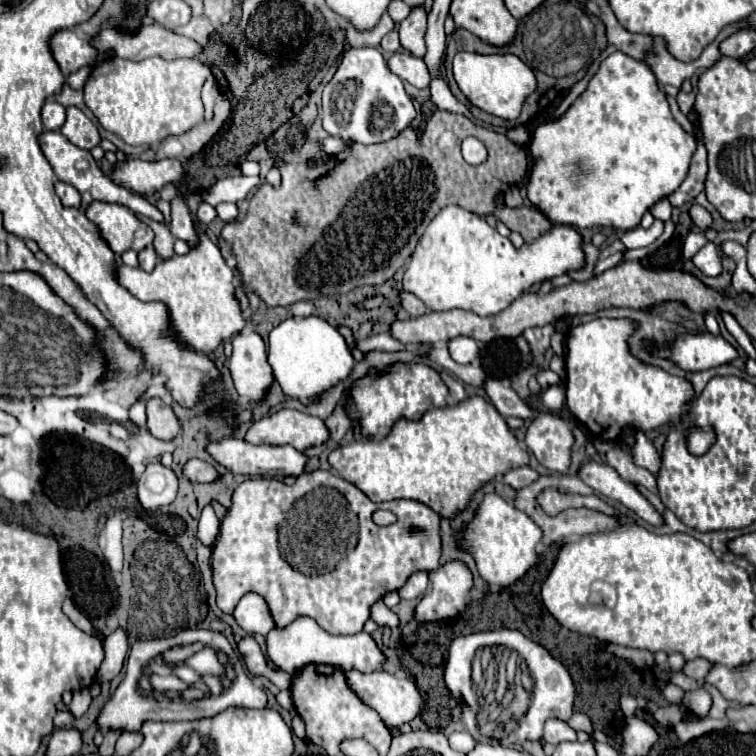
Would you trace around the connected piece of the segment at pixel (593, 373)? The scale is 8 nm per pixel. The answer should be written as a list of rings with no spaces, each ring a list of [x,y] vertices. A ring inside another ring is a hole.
[[[594,319],[574,327],[566,337],[568,343],[566,403],[592,437],[616,441],[626,427],[632,427],[636,431],[640,429],[652,431],[664,423],[678,423],[680,415],[688,411],[688,401],[692,399],[692,387],[688,387],[684,379],[670,375],[660,367],[652,367],[636,361],[626,347],[626,339],[632,331],[634,331],[634,323],[630,323],[628,319]]]

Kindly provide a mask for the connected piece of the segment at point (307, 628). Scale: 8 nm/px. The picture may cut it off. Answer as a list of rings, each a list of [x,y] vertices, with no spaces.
[[[298,617],[296,621],[286,625],[284,629],[274,627],[266,635],[266,645],[268,645],[268,655],[270,655],[272,663],[278,669],[284,669],[288,673],[294,673],[310,663],[316,663],[316,665],[328,663],[328,665],[344,669],[344,671],[358,669],[358,671],[368,673],[368,671],[380,669],[380,665],[384,663],[382,651],[376,647],[374,639],[368,633],[360,631],[356,635],[330,635],[310,617]]]

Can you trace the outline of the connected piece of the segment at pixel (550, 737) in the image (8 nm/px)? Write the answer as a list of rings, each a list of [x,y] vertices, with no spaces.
[[[548,719],[544,725],[544,741],[552,745],[562,741],[576,741],[576,731],[562,719]]]

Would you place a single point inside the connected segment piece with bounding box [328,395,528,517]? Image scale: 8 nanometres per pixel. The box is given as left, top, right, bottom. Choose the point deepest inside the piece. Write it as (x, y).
(442, 459)

